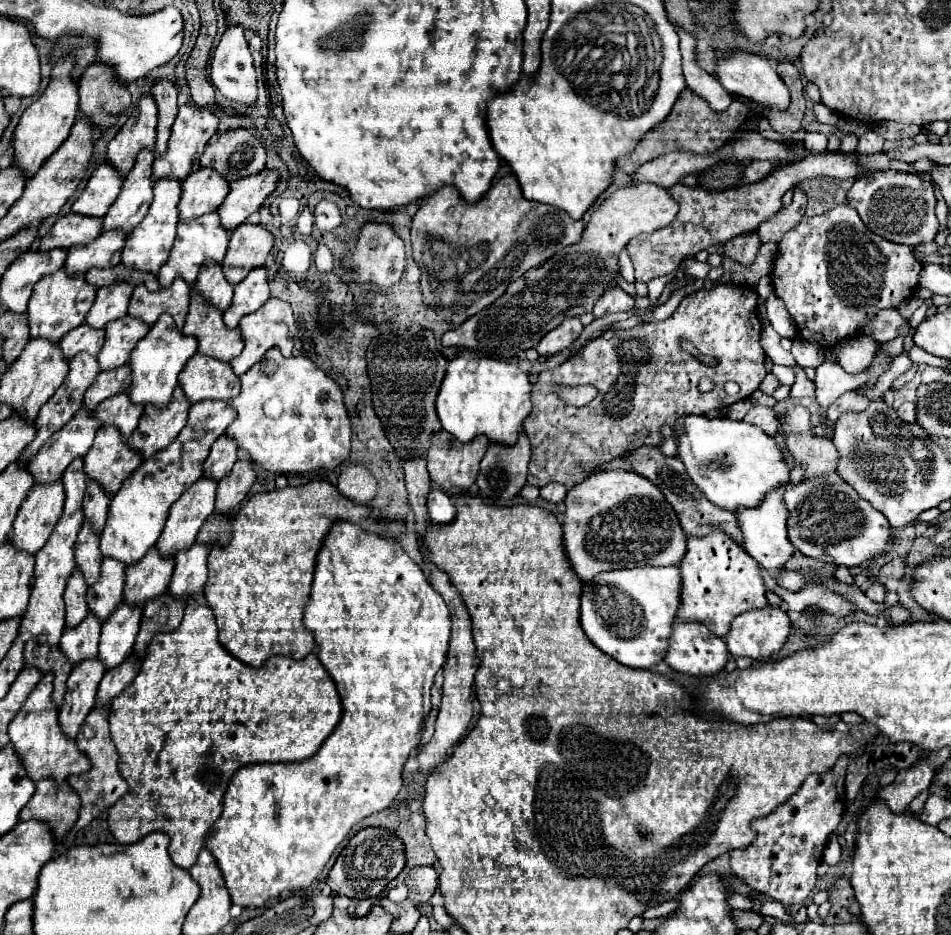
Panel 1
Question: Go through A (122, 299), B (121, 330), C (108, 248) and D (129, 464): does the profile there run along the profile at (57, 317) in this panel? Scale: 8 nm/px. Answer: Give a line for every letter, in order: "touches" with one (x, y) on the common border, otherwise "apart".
A: touches (92, 304)
B: apart
C: touches (72, 274)
D: apart

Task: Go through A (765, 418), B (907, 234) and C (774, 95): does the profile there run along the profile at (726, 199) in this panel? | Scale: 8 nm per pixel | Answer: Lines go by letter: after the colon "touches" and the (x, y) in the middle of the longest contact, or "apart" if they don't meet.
A: apart
B: touches (863, 175)
C: apart

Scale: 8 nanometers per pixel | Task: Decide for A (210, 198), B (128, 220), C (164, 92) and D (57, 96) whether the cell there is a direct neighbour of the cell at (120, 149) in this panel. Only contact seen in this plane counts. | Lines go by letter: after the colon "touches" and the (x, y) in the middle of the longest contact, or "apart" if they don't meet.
A: apart
B: touches (136, 158)
C: touches (157, 118)
D: apart

